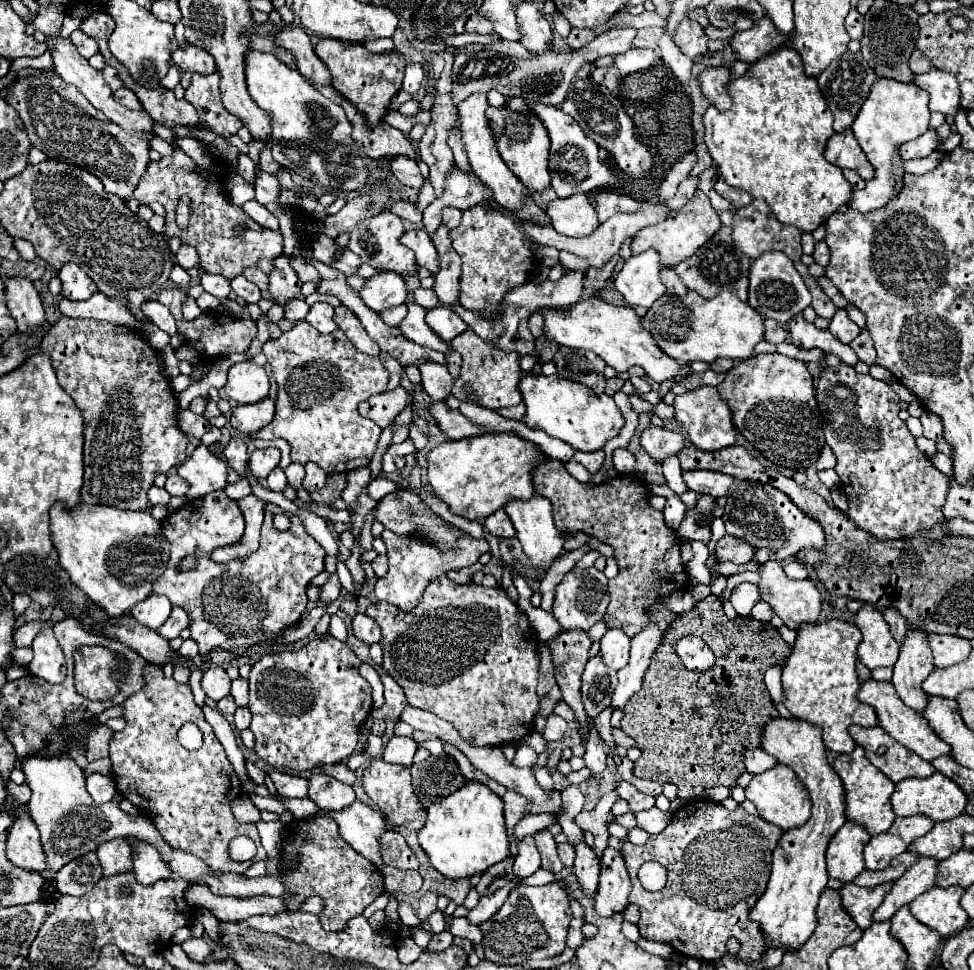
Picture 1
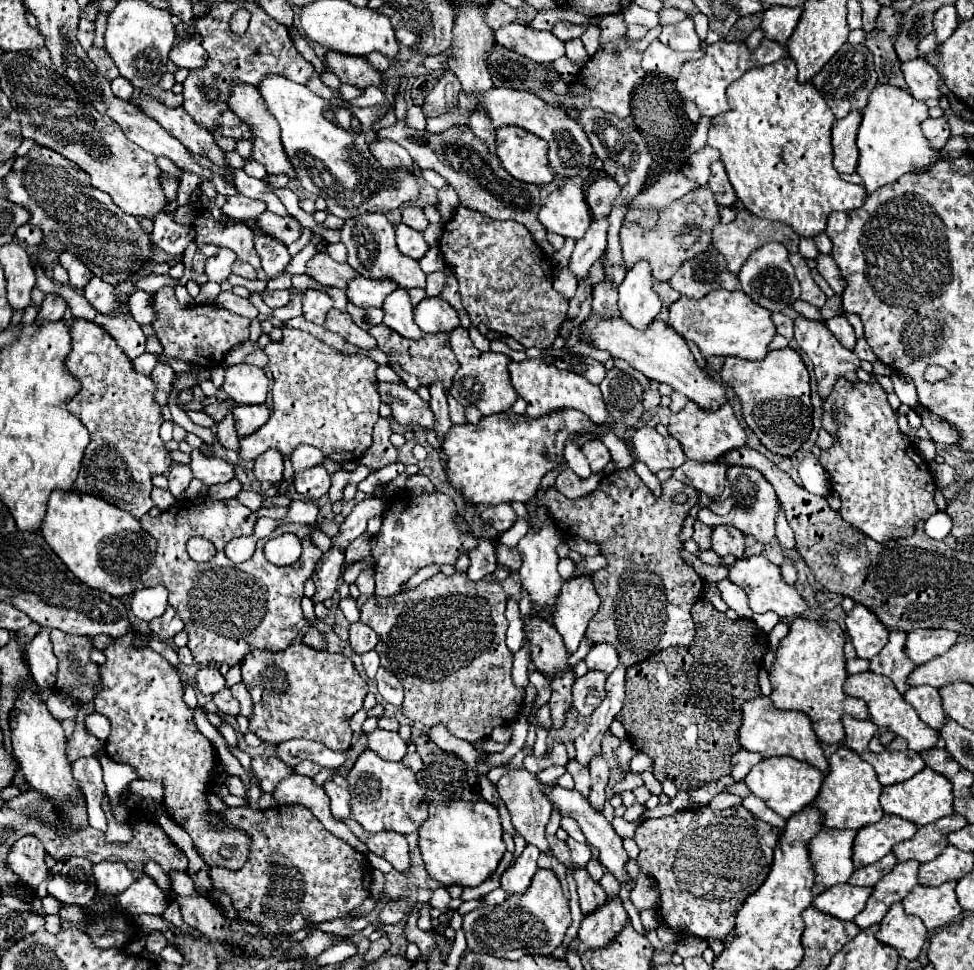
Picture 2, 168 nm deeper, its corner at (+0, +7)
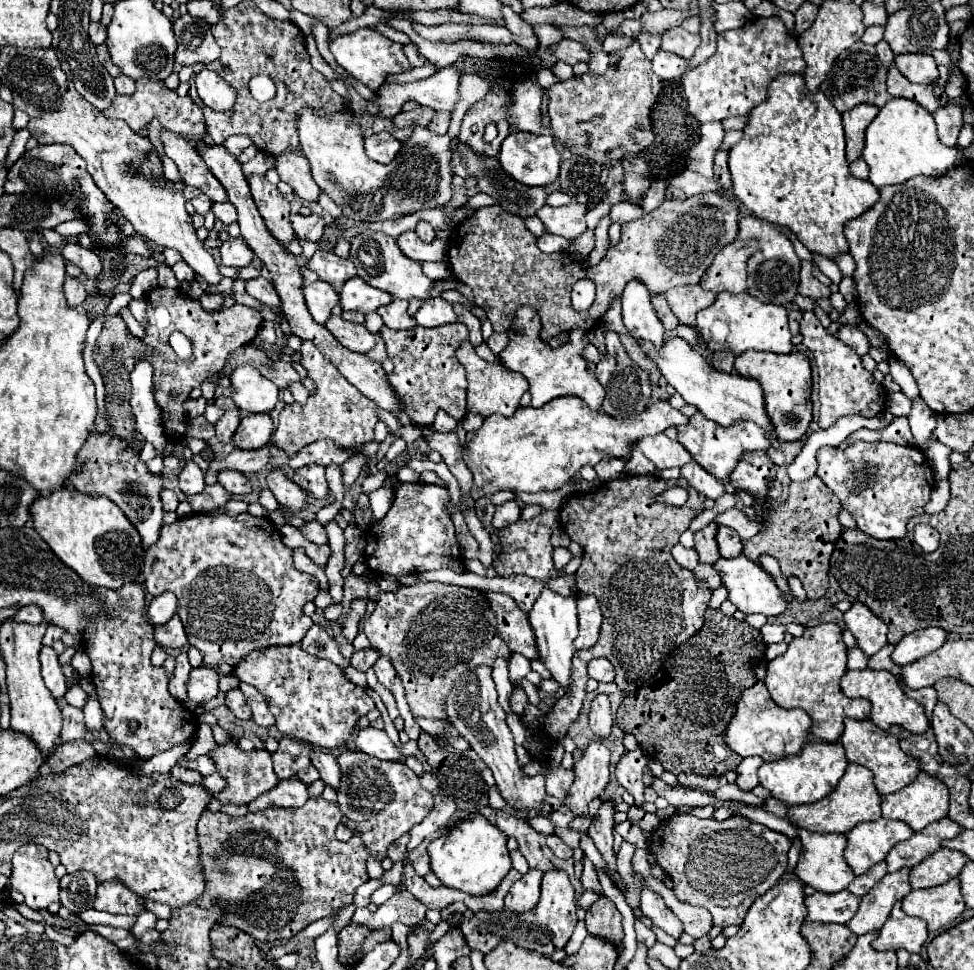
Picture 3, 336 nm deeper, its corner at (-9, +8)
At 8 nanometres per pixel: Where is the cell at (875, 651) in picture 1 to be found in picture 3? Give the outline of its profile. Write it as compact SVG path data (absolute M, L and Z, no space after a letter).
M854 602L850 610L844 612L844 622L846 628L854 634L858 648L866 656L876 654L882 646L888 644L886 640L888 626L876 614L872 614L870 608L866 608L862 602Z

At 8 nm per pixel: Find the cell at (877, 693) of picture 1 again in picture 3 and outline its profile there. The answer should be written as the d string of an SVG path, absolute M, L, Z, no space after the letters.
M870 668L848 670L840 680L840 690L852 698L866 698L872 704L870 722L876 724L884 732L888 732L892 726L900 726L906 732L922 734L928 728L928 718L924 714L924 706L920 702L908 698L904 694L904 690L900 688L896 676L890 674L888 670L870 670Z

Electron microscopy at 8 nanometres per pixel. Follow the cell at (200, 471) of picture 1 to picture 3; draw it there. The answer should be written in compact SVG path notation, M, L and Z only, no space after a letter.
M224 470L222 474L218 474L218 482L234 496L244 496L244 494L252 492L250 478L240 472L234 472L234 470Z

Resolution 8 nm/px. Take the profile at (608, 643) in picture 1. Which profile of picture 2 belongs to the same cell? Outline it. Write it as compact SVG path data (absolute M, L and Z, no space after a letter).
M595 643L585 657L585 663L587 663L589 669L603 671L603 673L609 675L617 667L619 655L617 655L617 649L611 643Z

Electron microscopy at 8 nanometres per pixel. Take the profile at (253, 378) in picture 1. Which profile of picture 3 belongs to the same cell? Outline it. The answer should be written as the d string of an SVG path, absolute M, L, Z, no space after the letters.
M240 366L230 374L234 404L250 414L266 414L278 402L278 386L264 378L254 366Z

